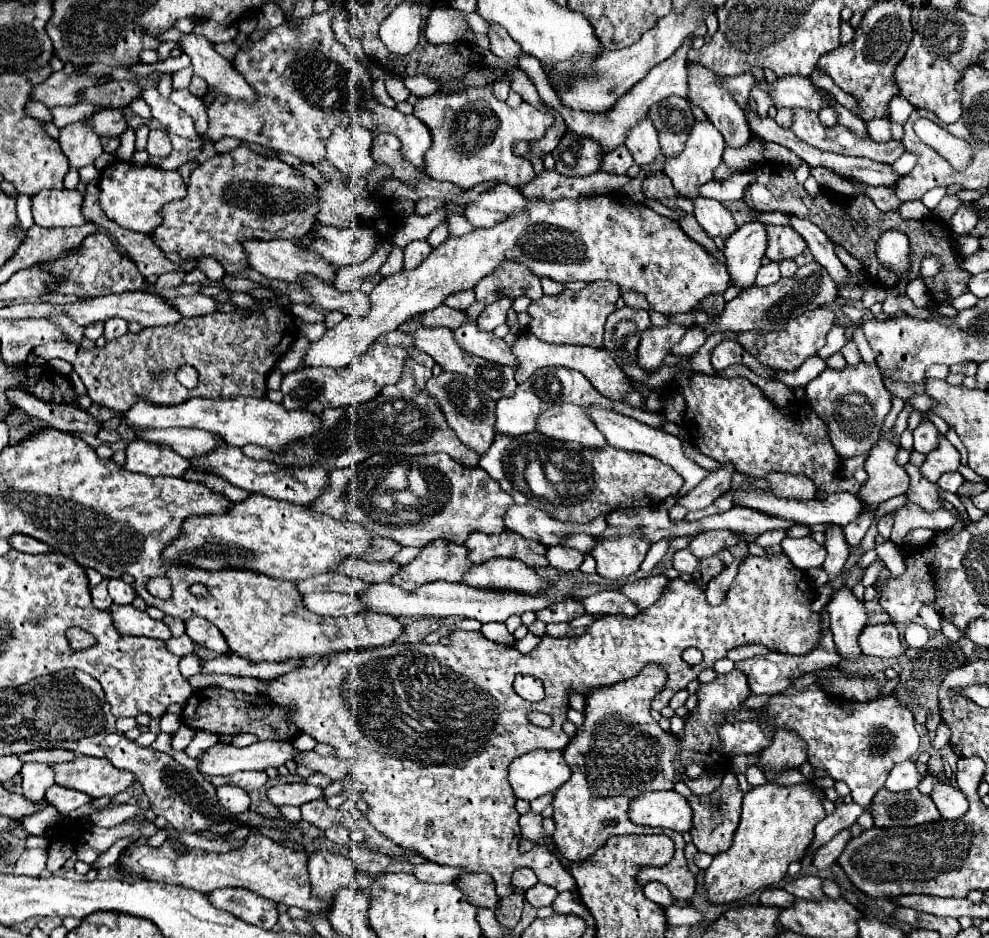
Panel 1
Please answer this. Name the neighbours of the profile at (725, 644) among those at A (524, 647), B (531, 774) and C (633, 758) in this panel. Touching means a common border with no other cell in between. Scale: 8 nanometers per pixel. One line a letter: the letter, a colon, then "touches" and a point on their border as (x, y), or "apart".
A: touches (527, 652)
B: touches (519, 756)
C: touches (634, 677)

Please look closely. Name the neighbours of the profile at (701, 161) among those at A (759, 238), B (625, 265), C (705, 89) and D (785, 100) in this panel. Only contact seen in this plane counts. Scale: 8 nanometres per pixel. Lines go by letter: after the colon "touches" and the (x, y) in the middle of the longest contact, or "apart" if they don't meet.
A: apart
B: apart
C: touches (719, 131)
D: apart

